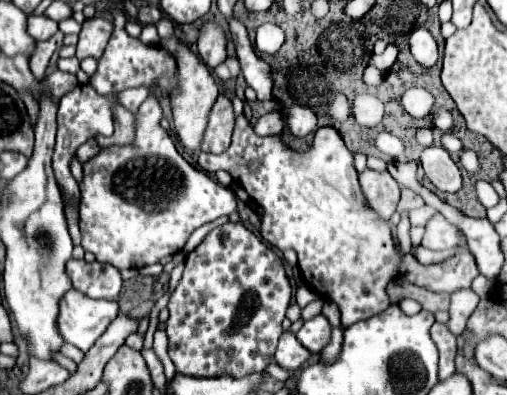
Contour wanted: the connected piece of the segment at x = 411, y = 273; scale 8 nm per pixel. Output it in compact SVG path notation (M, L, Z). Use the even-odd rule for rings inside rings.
M466 250L456 254L440 264L424 266L414 256L404 256L400 274L406 274L406 280L418 286L424 286L432 292L456 292L460 288L470 288L472 280L480 274L474 256Z

